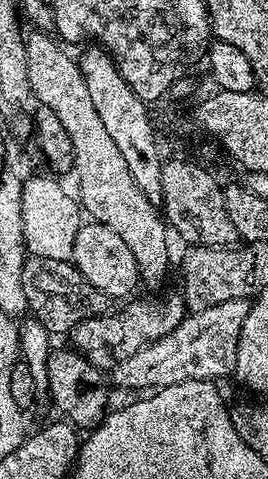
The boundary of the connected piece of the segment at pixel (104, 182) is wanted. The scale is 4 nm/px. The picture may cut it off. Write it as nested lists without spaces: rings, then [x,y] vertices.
[[[31,30],[26,33],[25,62],[29,66],[31,96],[39,99],[38,103],[42,107],[57,114],[61,126],[65,126],[65,134],[69,134],[69,142],[73,142],[73,176],[79,179],[77,199],[82,211],[94,223],[107,224],[109,230],[113,230],[113,234],[118,234],[121,242],[129,246],[132,257],[137,258],[142,287],[159,288],[166,282],[167,267],[171,264],[171,252],[167,249],[168,225],[157,205],[149,202],[149,198],[141,194],[141,186],[133,182],[129,165],[93,107],[78,59],[74,55],[70,56],[66,50],[50,31]]]

